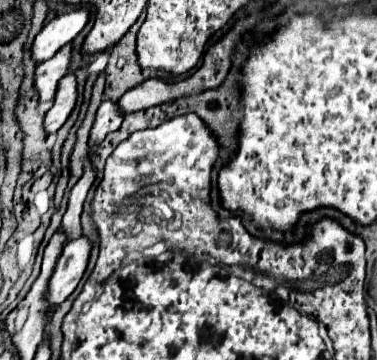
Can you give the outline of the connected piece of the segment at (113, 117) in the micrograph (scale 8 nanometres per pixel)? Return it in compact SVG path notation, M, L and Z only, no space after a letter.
M104 99L96 113L96 121L94 121L94 127L90 133L90 145L98 145L108 133L116 131L122 123L122 117L124 117L124 113L120 113L118 103Z

